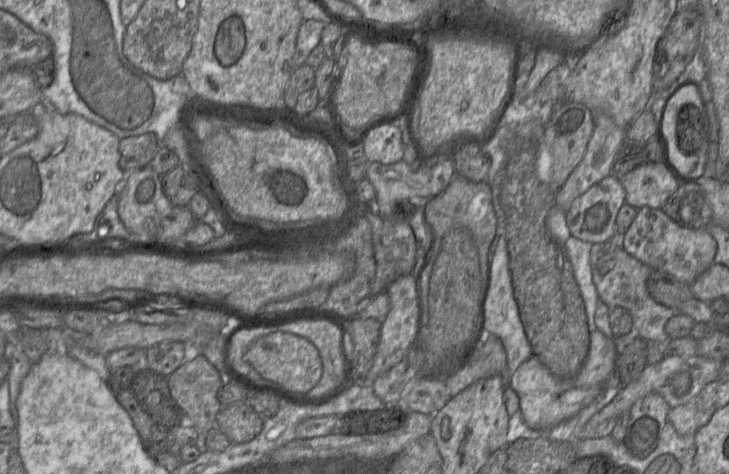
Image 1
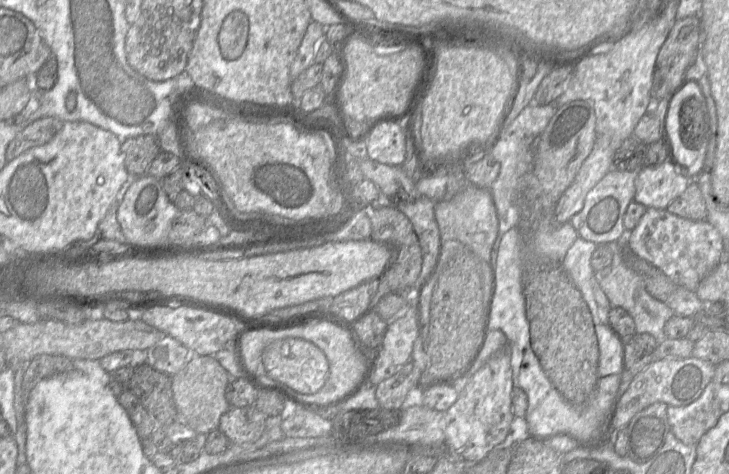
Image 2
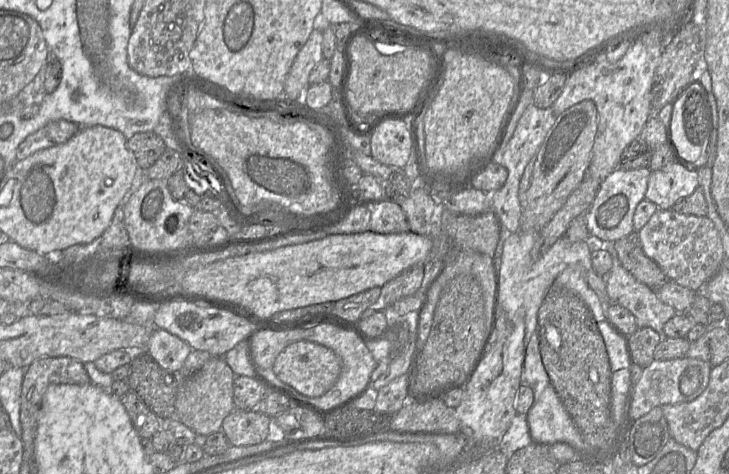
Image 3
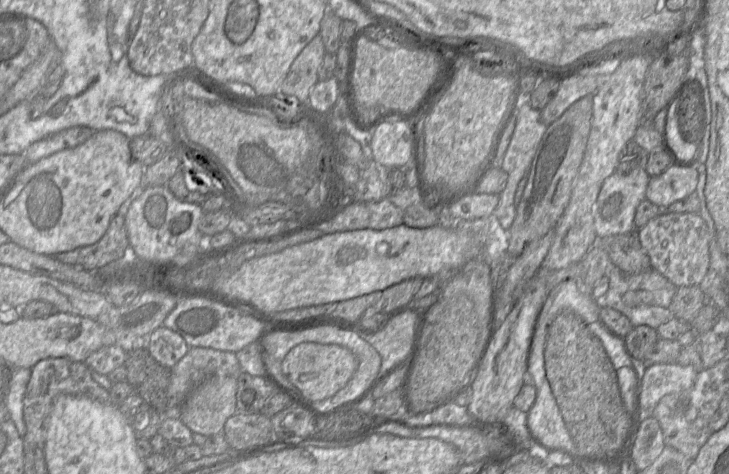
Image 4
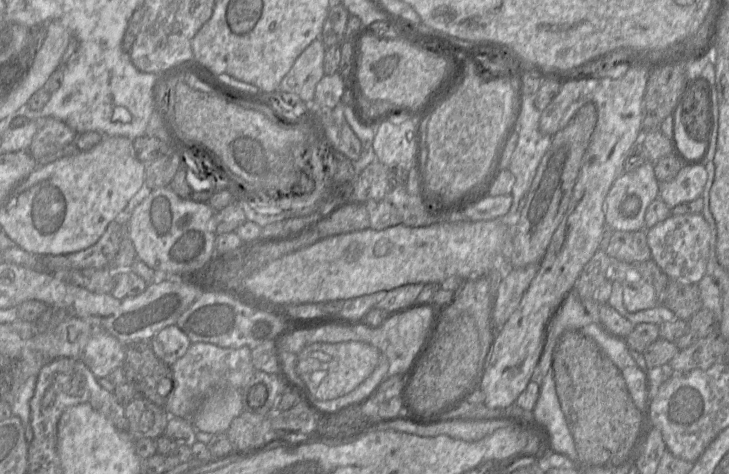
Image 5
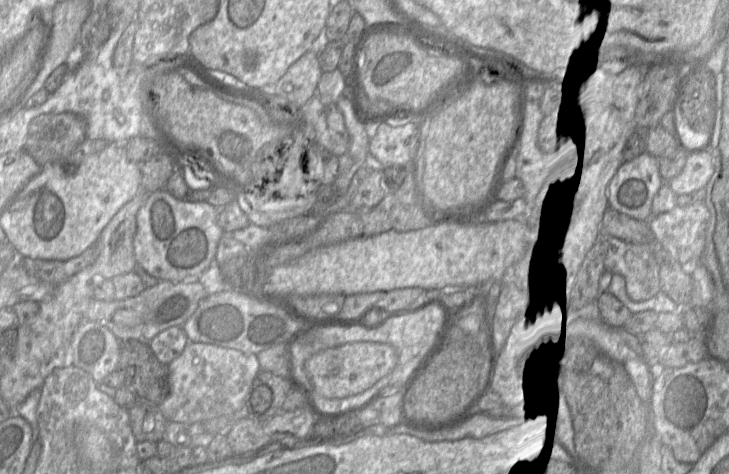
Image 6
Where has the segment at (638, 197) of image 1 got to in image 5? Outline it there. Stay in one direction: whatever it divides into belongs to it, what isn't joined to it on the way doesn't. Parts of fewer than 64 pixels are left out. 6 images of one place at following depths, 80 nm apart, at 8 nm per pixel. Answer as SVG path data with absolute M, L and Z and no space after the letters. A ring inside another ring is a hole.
M705 164L683 166L672 180L659 183L658 198L670 209L691 202L701 197L707 178Z

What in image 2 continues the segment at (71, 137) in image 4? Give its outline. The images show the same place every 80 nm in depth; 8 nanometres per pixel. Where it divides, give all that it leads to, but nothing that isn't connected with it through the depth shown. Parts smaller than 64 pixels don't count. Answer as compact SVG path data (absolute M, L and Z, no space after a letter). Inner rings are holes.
M44 117L25 126L8 144L5 154L7 162L33 147L50 141L60 131L63 123L55 117Z

